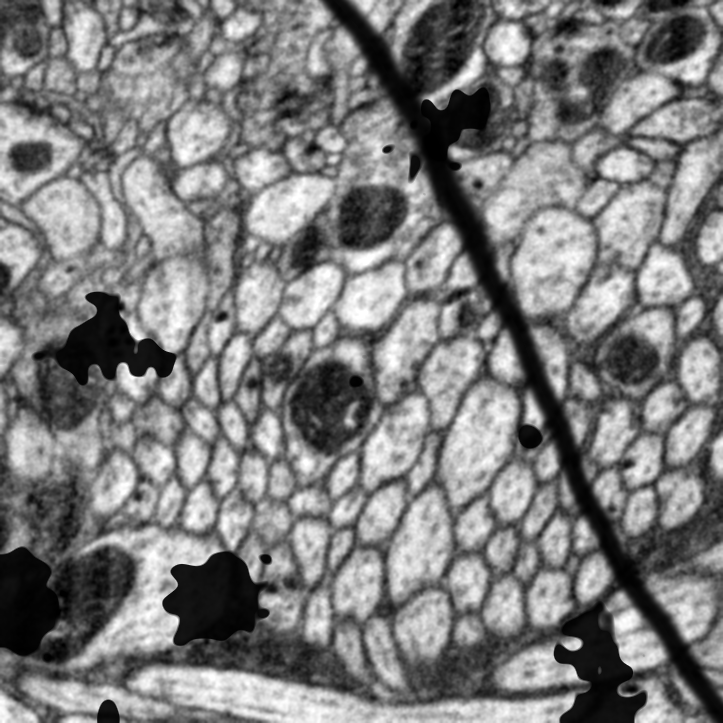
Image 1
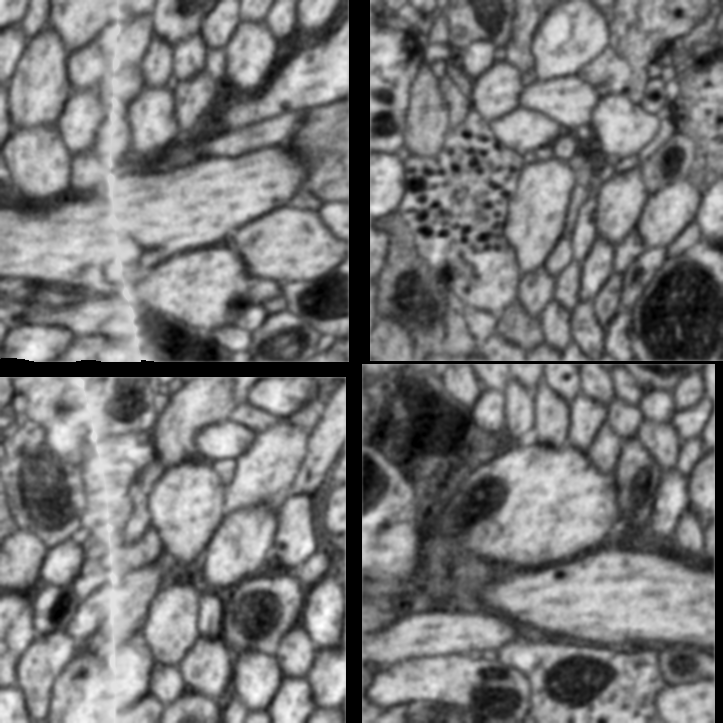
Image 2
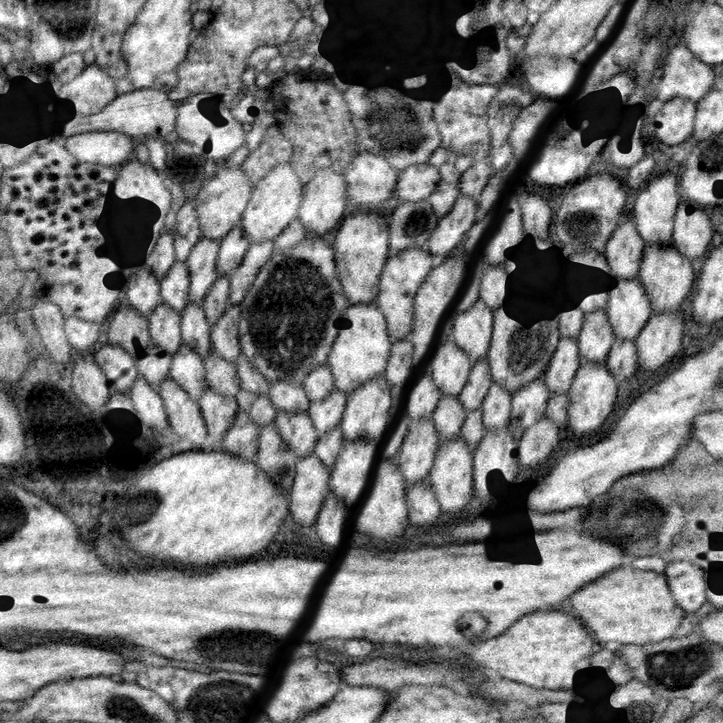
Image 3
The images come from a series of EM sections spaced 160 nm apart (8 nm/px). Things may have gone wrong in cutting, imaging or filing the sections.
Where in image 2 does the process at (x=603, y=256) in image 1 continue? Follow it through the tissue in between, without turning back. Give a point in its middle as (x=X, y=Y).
(x=263, y=475)

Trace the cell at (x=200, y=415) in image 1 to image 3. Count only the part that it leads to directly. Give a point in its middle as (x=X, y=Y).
(x=165, y=332)

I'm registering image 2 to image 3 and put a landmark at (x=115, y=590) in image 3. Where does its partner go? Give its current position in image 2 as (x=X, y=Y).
(x=473, y=567)

